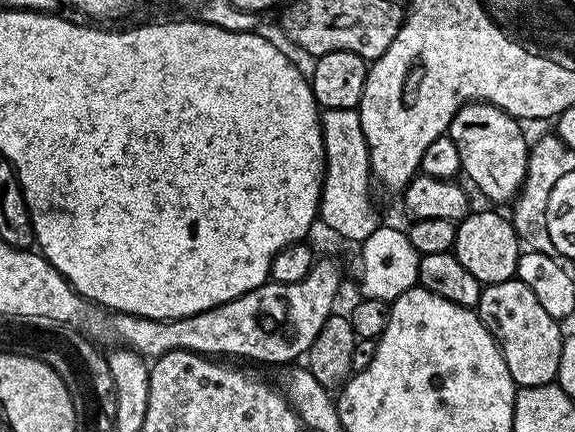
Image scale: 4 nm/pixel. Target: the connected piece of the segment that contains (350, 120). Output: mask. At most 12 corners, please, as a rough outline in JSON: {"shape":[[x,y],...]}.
{"shape":[[358,109],[320,113],[319,220],[361,244],[381,226]]}

